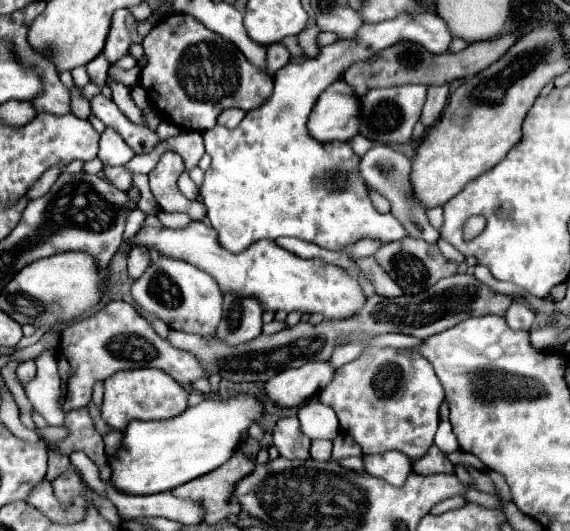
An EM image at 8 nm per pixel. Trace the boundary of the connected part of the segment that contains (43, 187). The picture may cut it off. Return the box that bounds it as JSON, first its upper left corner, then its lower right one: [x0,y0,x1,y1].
[27,164,65,200]

